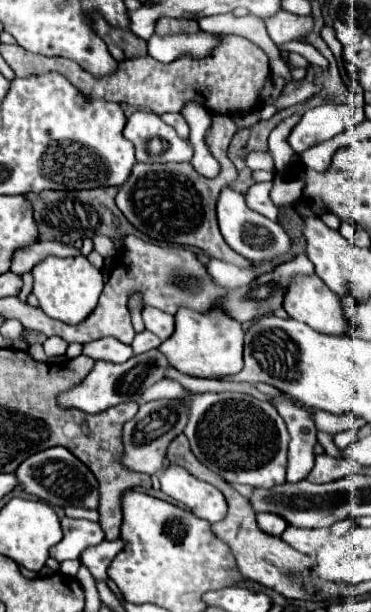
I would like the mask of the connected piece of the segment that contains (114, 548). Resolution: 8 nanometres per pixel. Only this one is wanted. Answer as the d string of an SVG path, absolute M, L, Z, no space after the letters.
M123 539L115 541L101 541L105 545L93 545L81 553L81 563L89 567L95 579L105 581L107 579L107 567L111 565L113 557L123 549Z

